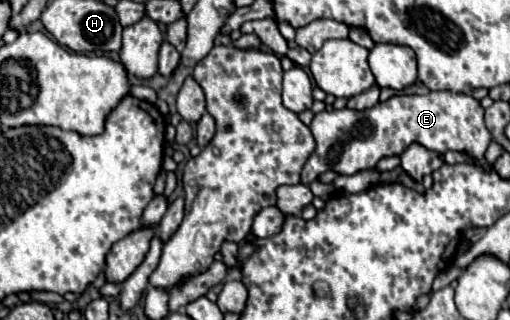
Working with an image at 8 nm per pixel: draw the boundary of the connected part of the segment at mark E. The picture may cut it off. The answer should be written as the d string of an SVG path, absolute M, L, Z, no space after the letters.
M452 91L394 95L366 111L354 111L348 107L322 111L314 115L310 131L316 139L316 149L302 169L304 185L310 185L328 169L344 175L372 169L382 157L400 155L414 141L438 153L464 151L478 161L482 161L486 147L492 141L492 135L484 125L484 109L480 101L472 95L458 95Z

